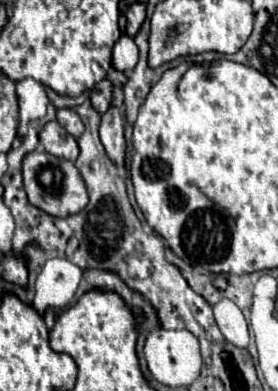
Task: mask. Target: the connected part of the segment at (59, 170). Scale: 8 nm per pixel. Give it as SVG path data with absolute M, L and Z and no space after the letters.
M31 151L25 155L25 159L23 159L23 185L25 185L25 193L31 201L31 205L43 209L45 213L49 213L53 217L75 215L75 213L83 211L85 205L89 203L87 189L85 189L85 183L81 179L81 173L77 171L77 167L67 159L55 157L45 151Z

